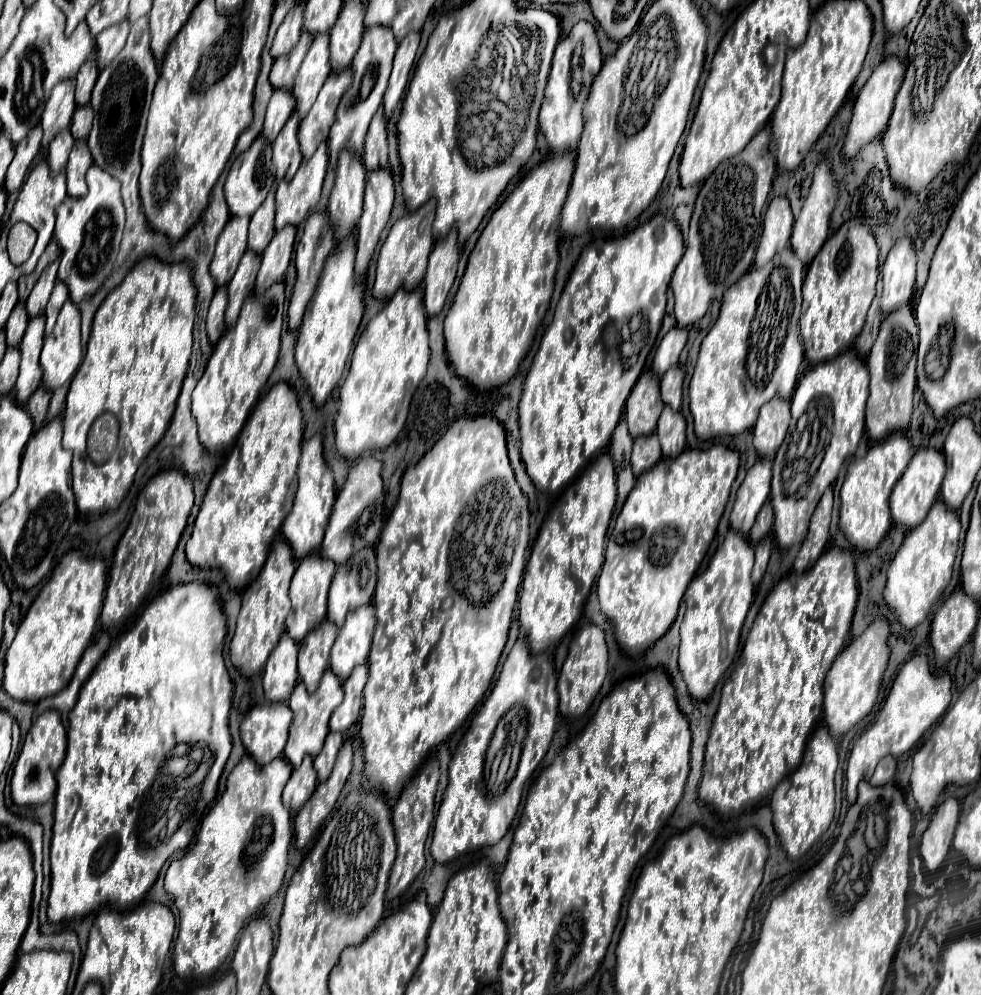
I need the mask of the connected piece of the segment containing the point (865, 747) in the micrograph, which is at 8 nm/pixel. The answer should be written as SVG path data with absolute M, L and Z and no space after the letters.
M915 655L901 667L877 721L853 745L853 751L851 751L851 757L849 757L849 763L847 763L847 789L845 789L847 801L851 805L857 799L859 781L861 779L869 781L873 771L875 771L875 765L885 755L899 757L901 753L909 751L923 737L923 733L941 719L941 715L949 707L949 701L951 701L951 679L949 679L949 675L935 677L929 671L929 659L925 655Z

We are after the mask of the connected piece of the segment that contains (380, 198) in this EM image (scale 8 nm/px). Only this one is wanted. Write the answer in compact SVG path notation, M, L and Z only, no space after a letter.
M379 169L375 173L367 173L367 189L365 189L365 203L363 215L357 229L357 259L355 259L355 273L359 279L367 273L369 261L375 253L379 243L381 231L389 221L389 213L393 207L393 177L391 171Z

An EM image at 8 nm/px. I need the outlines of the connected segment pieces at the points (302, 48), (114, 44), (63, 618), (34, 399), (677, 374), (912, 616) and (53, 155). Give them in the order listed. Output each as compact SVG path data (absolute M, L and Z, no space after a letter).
M303 33L301 39L299 39L299 43L295 45L295 49L289 55L285 55L281 59L275 59L273 69L271 69L271 77L269 77L271 85L275 89L287 89L287 91L293 89L297 69L299 69L299 65L303 61L307 49L311 47L311 41L313 41L311 33Z
M123 21L123 23L119 23L119 25L107 27L105 31L101 31L101 33L95 37L97 65L99 65L99 69L107 67L107 65L119 55L119 51L121 51L123 45L125 45L127 33L129 33L129 21Z
M71 551L59 561L39 597L29 607L7 651L3 689L13 699L37 703L59 693L71 681L83 651L93 639L105 587L107 567L101 559L85 559L79 551Z
M39 387L39 389L31 395L31 399L29 399L29 403L27 403L27 411L29 411L31 417L33 417L35 429L41 429L43 423L45 423L49 399L51 399L51 393L49 393L45 387Z
M671 367L663 377L661 377L661 399L665 405L671 409L681 409L681 391L683 391L683 369L681 367Z
M935 501L925 521L905 537L903 545L893 557L887 571L887 585L883 591L883 599L889 605L889 609L897 613L897 619L903 627L907 625L907 629L913 629L915 625L919 625L929 615L929 609L937 603L937 599L949 585L955 565L955 555L959 549L959 533L961 533L961 521L957 511L947 509L943 501Z
M69 131L59 133L59 135L51 141L51 145L49 145L48 148L47 161L53 176L65 168L73 143L75 143L75 139L71 137Z

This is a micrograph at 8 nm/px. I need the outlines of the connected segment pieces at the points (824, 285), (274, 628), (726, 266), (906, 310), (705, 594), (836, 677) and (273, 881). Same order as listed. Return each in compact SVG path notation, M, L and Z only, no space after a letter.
M849 219L833 233L817 257L811 261L803 281L803 313L799 331L805 355L811 365L823 363L845 351L861 333L867 309L875 297L879 269L879 247L871 229L857 219Z
M275 543L259 577L245 589L241 601L241 613L237 617L237 631L231 641L231 661L243 677L253 677L263 671L267 657L279 643L285 631L285 617L291 611L289 583L295 573L295 557L287 543Z
M765 127L739 155L723 161L703 183L697 195L687 249L671 281L671 289L675 293L677 327L697 323L707 313L709 305L715 299L721 301L725 289L739 281L753 263L763 231L763 205L769 197L775 175L775 155L769 149L769 141L771 131Z
M903 305L895 309L881 323L879 337L871 349L871 393L867 399L867 433L873 441L883 441L891 433L907 431L913 413L913 393L917 385L917 345L919 329L913 317L913 309Z
M729 531L705 573L697 575L685 591L687 611L681 623L679 671L693 699L707 699L735 659L741 627L753 603L751 567L753 547L737 531Z
M875 621L865 633L855 637L847 649L843 649L839 653L831 671L827 673L823 713L825 713L825 723L829 727L831 737L839 739L853 725L857 725L865 715L871 713L871 709L877 701L881 677L883 677L883 671L885 671L887 659L889 659L887 637L889 637L887 623Z
M245 755L229 773L225 793L203 817L197 841L187 849L179 863L169 865L165 891L175 897L175 905L179 909L179 935L173 949L175 971L179 977L209 975L215 971L231 953L239 931L247 925L251 915L279 893L291 845L291 813L283 805L281 793L291 769L291 763L283 757L277 757L267 765L259 765L251 755Z

